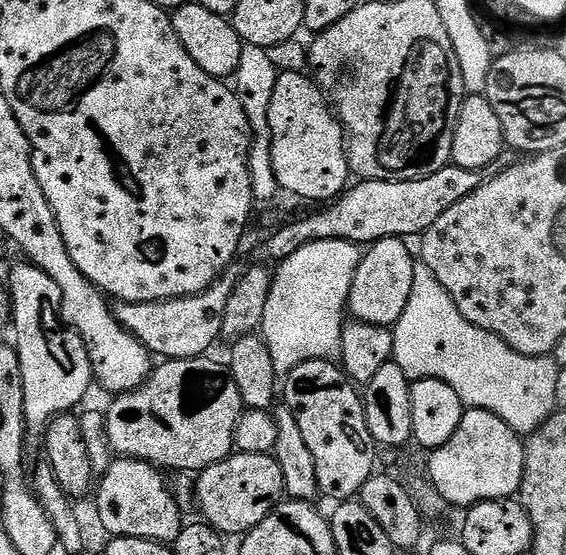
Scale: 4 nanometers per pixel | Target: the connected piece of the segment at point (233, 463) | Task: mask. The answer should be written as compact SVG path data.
M235 452L197 475L197 509L219 534L245 536L255 530L283 501L285 478L273 454Z

